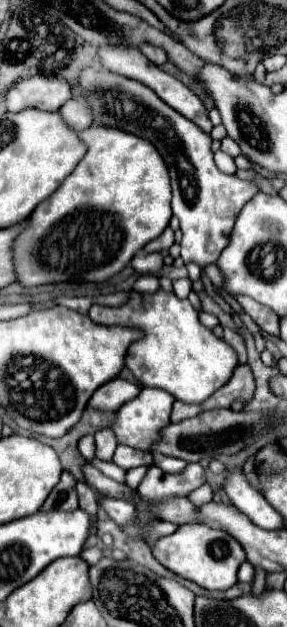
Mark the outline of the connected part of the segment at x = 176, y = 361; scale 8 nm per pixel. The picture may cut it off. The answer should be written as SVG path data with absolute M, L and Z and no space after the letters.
M130 290L128 300L116 308L94 304L90 318L104 326L124 326L140 330L142 338L132 342L126 354L126 366L144 384L170 392L182 402L202 402L214 390L224 386L238 364L236 352L200 324L198 312L188 300L180 300L174 292L158 290L154 294Z

